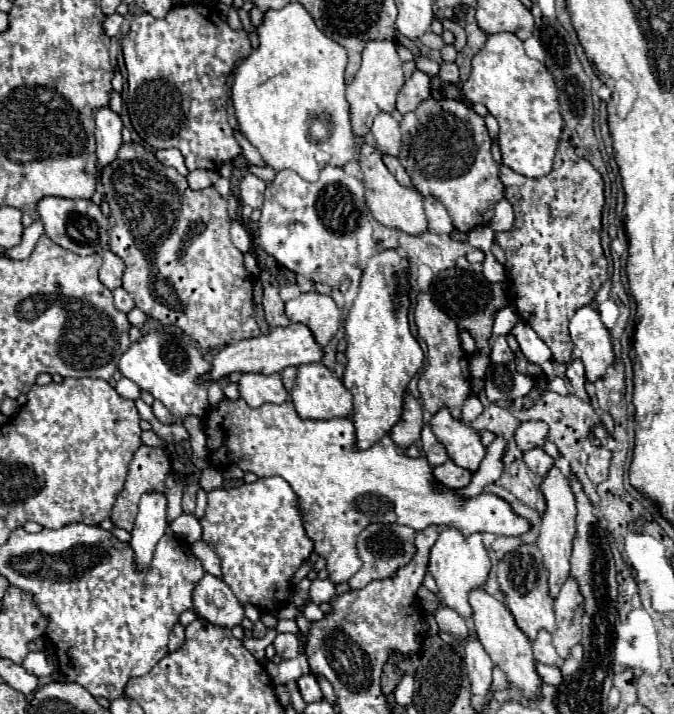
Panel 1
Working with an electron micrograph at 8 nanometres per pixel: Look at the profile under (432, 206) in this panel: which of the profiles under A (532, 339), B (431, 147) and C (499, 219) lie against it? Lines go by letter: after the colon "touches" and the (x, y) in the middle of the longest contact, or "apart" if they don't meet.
A: apart
B: touches (445, 209)
C: apart

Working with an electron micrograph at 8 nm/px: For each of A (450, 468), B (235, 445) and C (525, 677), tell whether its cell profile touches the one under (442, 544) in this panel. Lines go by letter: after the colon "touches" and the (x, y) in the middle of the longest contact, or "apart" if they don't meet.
A: apart
B: touches (461, 531)
C: touches (468, 601)

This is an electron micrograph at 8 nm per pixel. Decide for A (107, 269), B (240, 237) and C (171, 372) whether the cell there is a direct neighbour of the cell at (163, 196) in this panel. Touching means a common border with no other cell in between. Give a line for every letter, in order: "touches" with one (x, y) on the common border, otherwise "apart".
A: touches (123, 263)
B: touches (232, 241)
C: touches (184, 334)

